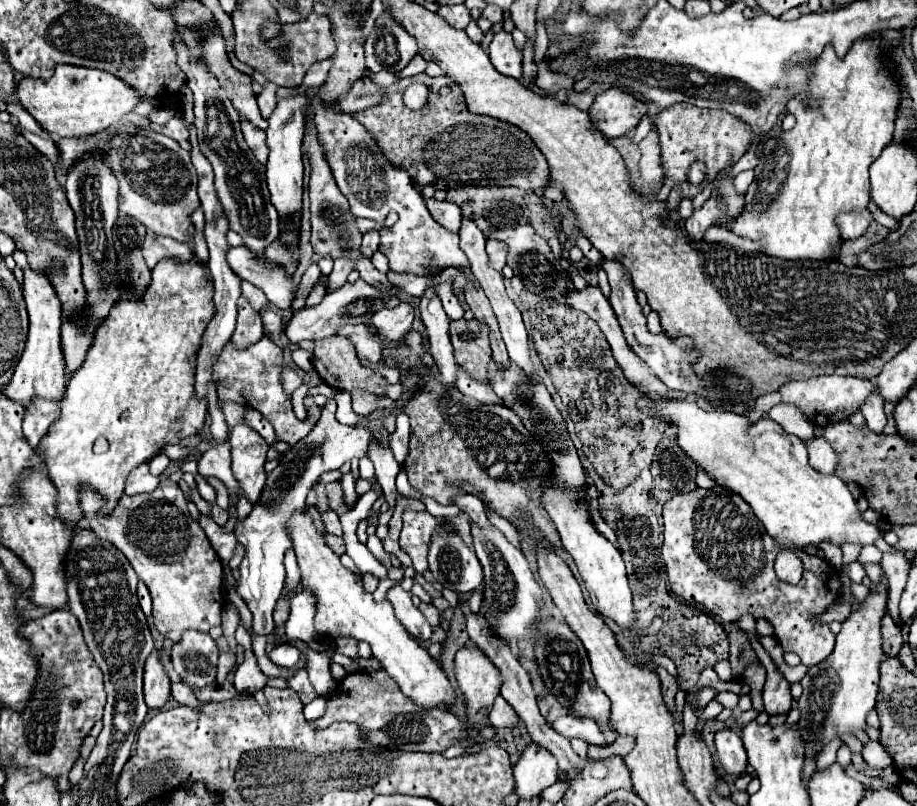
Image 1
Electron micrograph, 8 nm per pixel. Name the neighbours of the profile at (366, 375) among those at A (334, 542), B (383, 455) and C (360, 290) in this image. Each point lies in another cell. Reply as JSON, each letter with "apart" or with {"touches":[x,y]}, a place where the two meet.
{"A":"apart","B":"apart","C":{"touches":[324,337]}}

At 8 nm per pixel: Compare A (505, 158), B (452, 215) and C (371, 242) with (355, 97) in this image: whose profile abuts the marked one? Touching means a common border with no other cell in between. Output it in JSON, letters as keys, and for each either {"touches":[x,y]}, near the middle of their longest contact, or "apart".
{"A":{"touches":[371,104]},"B":"apart","C":"apart"}

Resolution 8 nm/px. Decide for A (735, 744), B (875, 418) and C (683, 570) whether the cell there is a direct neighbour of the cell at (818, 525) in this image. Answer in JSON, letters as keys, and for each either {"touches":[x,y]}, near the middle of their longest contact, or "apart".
{"A":"apart","B":"apart","C":{"touches":[771,537]}}

